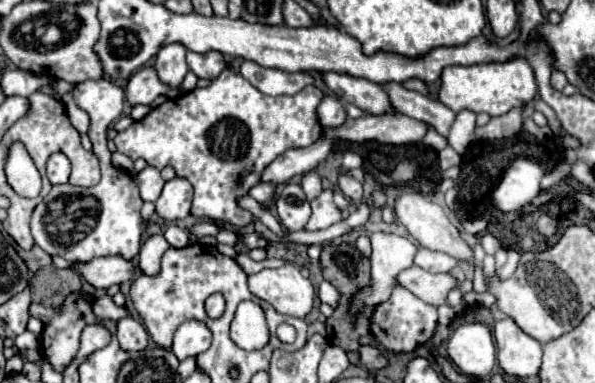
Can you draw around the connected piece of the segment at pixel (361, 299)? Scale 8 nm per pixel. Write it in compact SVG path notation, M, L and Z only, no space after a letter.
M375 233L371 235L373 255L371 255L371 287L363 287L351 303L351 313L357 315L367 305L379 305L391 297L395 275L413 265L419 245L403 239L399 235Z

